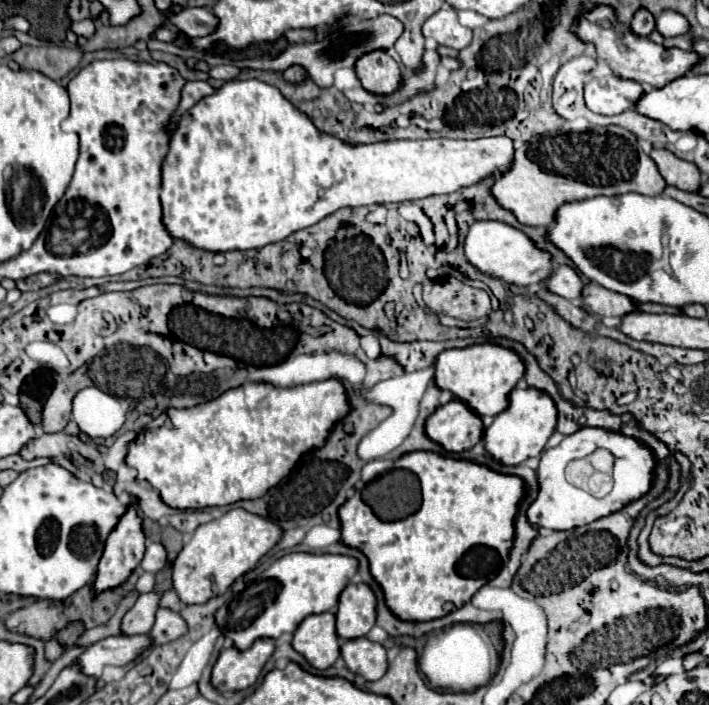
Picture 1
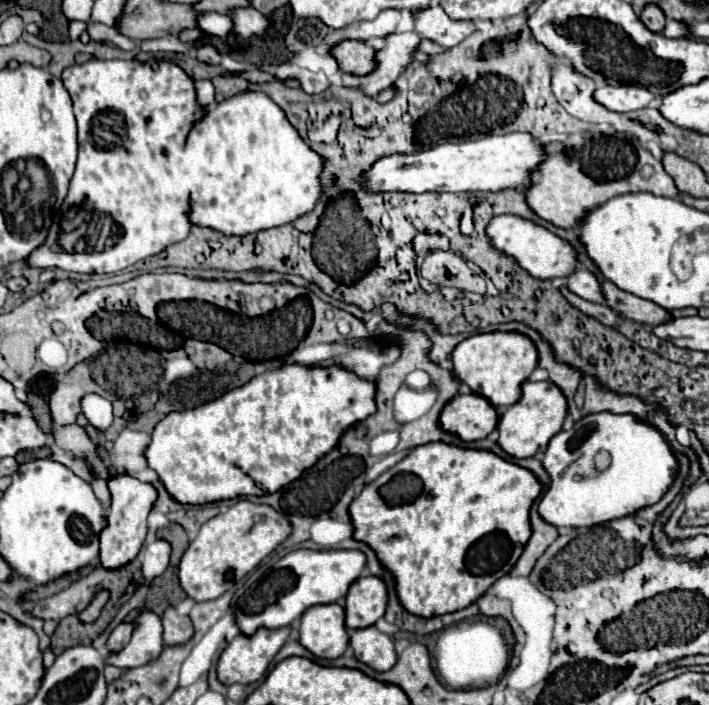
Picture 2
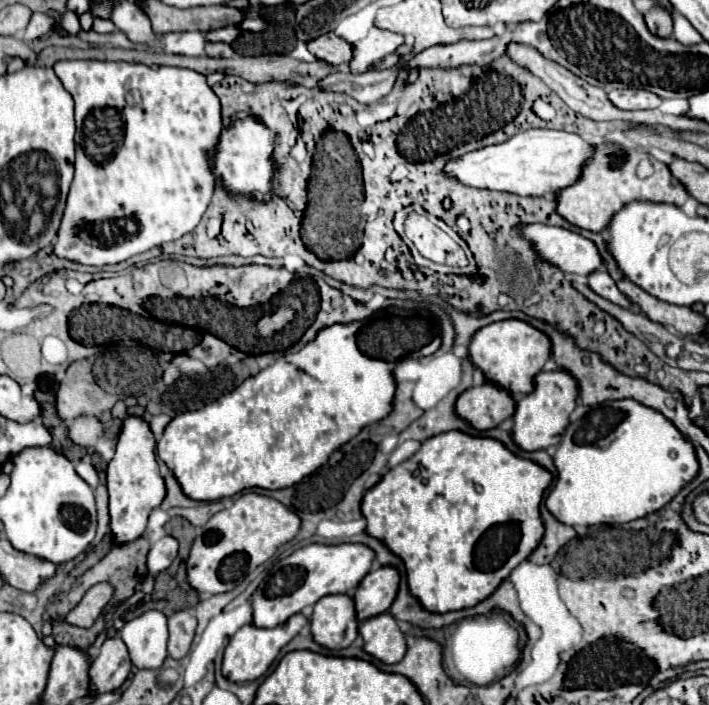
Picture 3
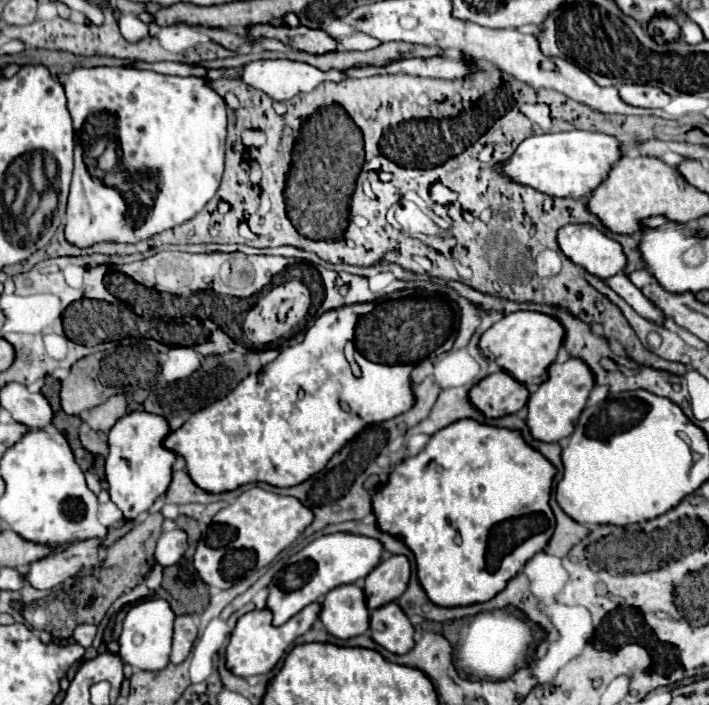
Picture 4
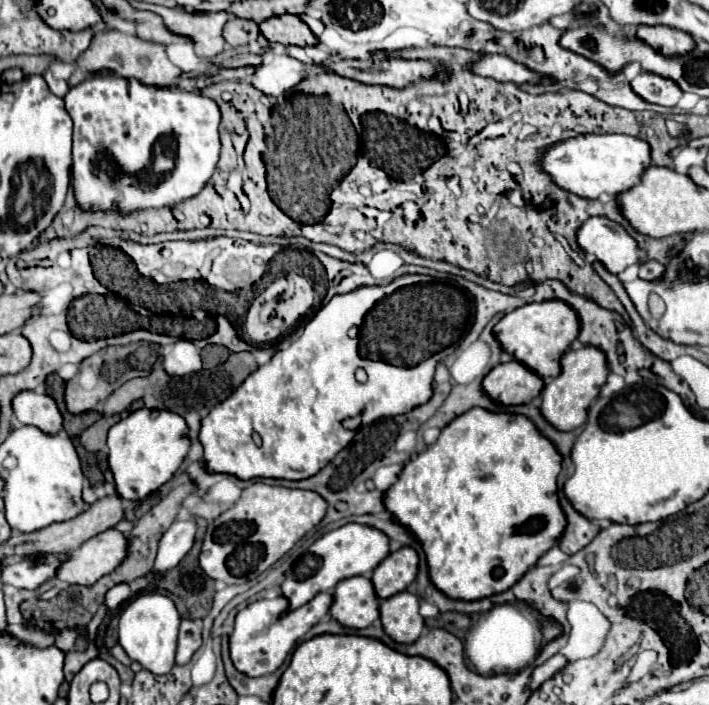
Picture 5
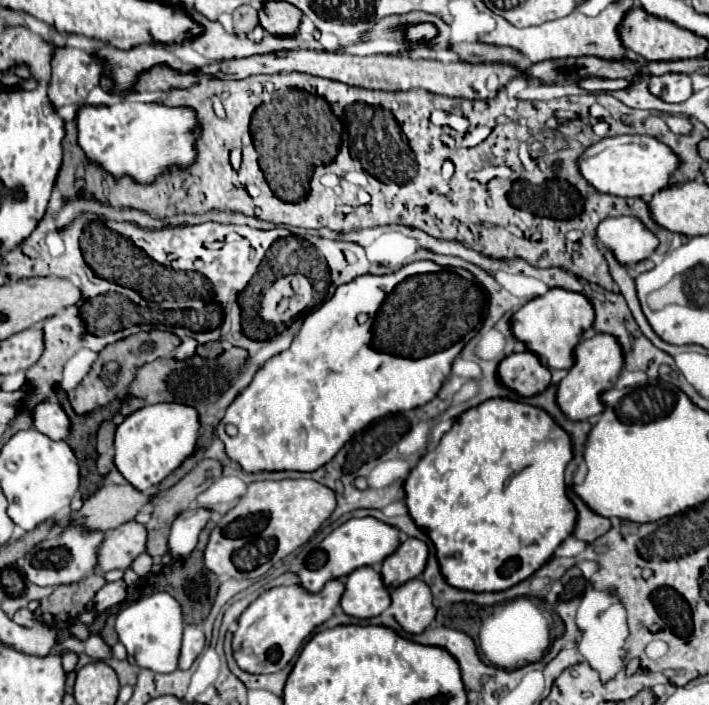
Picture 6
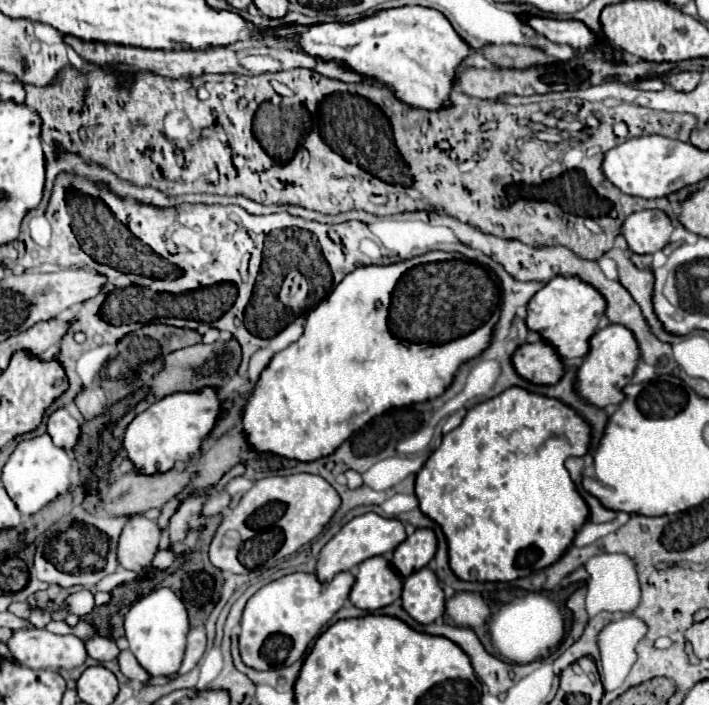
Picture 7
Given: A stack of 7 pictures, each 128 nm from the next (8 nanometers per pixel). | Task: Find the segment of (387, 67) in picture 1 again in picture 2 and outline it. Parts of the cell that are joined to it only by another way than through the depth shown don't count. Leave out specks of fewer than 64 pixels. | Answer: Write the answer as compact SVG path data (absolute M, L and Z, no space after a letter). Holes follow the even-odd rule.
M344 40L330 48L332 58L338 62L342 72L350 74L368 74L376 68L374 62L374 48L360 40Z

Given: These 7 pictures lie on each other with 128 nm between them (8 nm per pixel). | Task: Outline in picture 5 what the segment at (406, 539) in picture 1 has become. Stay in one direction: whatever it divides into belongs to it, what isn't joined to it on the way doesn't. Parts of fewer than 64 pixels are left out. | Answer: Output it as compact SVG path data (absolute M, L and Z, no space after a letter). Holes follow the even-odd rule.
M472 408L468 412L464 412L464 416L458 416L456 420L452 420L452 424L448 424L440 438L436 440L436 444L432 444L426 452L422 452L420 456L416 456L414 460L410 460L398 482L388 488L388 492L384 494L384 504L386 510L392 512L392 516L406 526L422 544L422 550L426 552L426 560L428 560L428 568L430 568L430 578L434 582L434 586L438 590L442 590L446 596L456 598L456 600L480 600L498 592L504 592L508 588L512 588L536 562L538 558L550 550L554 544L558 544L558 540L564 534L566 528L566 516L562 512L560 500L558 500L558 474L560 474L560 452L556 450L556 446L538 432L536 424L526 418L524 414L508 414L508 412L490 412L484 408Z

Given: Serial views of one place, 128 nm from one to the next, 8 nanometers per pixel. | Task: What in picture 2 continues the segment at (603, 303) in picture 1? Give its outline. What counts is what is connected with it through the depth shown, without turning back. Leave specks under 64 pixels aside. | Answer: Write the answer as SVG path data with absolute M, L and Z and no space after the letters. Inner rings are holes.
M610 280L602 282L602 290L604 290L608 306L634 322L658 326L658 324L672 320L672 314L666 308L660 308L658 304L652 304L650 300L644 300L640 296L632 296L630 292L624 292Z

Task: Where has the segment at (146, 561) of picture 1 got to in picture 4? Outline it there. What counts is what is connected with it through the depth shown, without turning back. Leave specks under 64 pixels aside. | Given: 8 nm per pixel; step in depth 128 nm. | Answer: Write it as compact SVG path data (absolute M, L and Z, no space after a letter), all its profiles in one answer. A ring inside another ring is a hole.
M174 528L170 532L162 532L162 536L158 538L154 558L162 566L174 566L186 552L186 548L188 548L186 532L180 528Z

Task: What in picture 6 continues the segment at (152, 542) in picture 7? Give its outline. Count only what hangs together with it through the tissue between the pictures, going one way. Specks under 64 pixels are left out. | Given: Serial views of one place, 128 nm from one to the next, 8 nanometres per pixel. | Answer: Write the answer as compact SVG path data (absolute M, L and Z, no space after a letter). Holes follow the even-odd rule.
M130 520L118 528L106 532L106 538L98 552L98 568L100 570L126 570L134 558L144 554L146 550L146 526Z

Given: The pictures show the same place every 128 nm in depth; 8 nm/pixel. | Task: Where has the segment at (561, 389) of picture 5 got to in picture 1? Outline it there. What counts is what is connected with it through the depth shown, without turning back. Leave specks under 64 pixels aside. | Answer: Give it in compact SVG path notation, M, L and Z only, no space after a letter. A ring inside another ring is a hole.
M514 388L510 392L510 406L504 412L500 412L484 432L486 452L500 460L502 464L522 464L526 458L540 456L548 438L556 430L556 420L558 420L556 404L544 390Z

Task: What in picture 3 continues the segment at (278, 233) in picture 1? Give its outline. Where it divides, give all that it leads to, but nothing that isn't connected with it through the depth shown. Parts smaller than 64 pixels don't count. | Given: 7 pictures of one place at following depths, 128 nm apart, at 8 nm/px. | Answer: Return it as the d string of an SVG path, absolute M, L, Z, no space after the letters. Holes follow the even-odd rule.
M252 116L244 118L242 122L238 122L222 132L214 164L216 164L218 178L222 178L224 186L232 194L252 194L260 200L268 200L272 196L272 190L270 190L270 178L272 178L272 170L274 170L272 140L274 140L272 132L264 124L256 122ZM526 130L504 144L488 146L450 160L444 170L450 176L456 176L462 184L474 188L502 190L520 196L556 196L580 178L582 168L592 154L594 146L578 134L560 130Z

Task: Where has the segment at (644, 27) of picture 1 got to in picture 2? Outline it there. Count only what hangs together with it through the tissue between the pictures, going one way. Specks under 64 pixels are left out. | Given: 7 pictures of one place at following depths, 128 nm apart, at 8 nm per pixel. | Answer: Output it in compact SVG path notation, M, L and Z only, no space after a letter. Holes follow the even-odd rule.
M648 4L648 6L642 10L640 20L646 24L648 30L652 30L652 32L662 32L662 30L664 30L666 16L664 16L664 12L662 12L656 4Z

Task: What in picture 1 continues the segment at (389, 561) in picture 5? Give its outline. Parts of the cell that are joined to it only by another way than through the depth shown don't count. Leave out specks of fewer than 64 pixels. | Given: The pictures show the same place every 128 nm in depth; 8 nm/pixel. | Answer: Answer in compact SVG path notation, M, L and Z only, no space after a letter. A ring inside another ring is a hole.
M348 584L340 594L336 630L340 638L366 636L376 622L376 594L368 584Z

